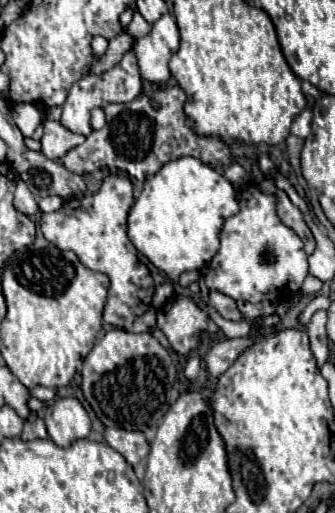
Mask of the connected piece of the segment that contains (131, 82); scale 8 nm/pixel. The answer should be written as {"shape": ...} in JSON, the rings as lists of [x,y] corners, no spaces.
{"shape":[[[134,46],[132,50],[128,50],[124,54],[124,58],[108,72],[104,74],[88,74],[84,78],[80,78],[68,92],[68,98],[62,106],[62,118],[60,122],[70,128],[72,132],[76,134],[84,134],[88,136],[92,132],[92,126],[90,126],[90,112],[94,108],[102,108],[102,106],[108,106],[112,100],[118,100],[118,102],[132,102],[134,98],[138,98],[140,94],[144,92],[144,86],[142,86],[142,78],[140,78],[140,72],[138,72],[138,62],[136,62],[136,54],[134,54]]]}

